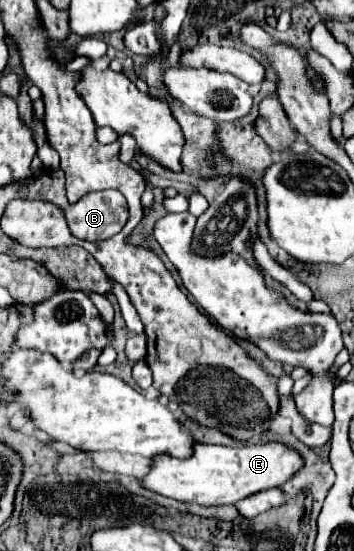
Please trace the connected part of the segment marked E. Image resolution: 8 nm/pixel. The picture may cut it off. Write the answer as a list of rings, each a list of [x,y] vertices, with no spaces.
[[[282,442],[246,444],[246,446],[234,446],[234,448],[198,444],[194,448],[194,456],[188,460],[178,460],[164,454],[156,456],[154,468],[142,480],[142,484],[144,488],[156,494],[170,496],[182,502],[196,502],[202,506],[226,506],[226,504],[236,504],[240,500],[236,504],[240,516],[254,518],[266,510],[280,508],[286,504],[286,494],[274,486],[282,486],[284,482],[288,482],[302,466],[304,466],[304,460],[298,454],[298,450]]]

